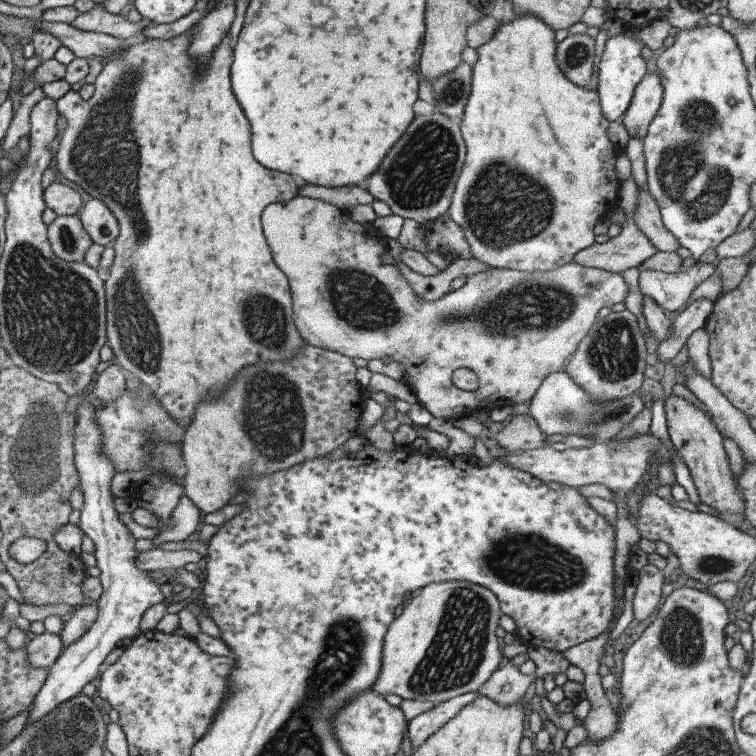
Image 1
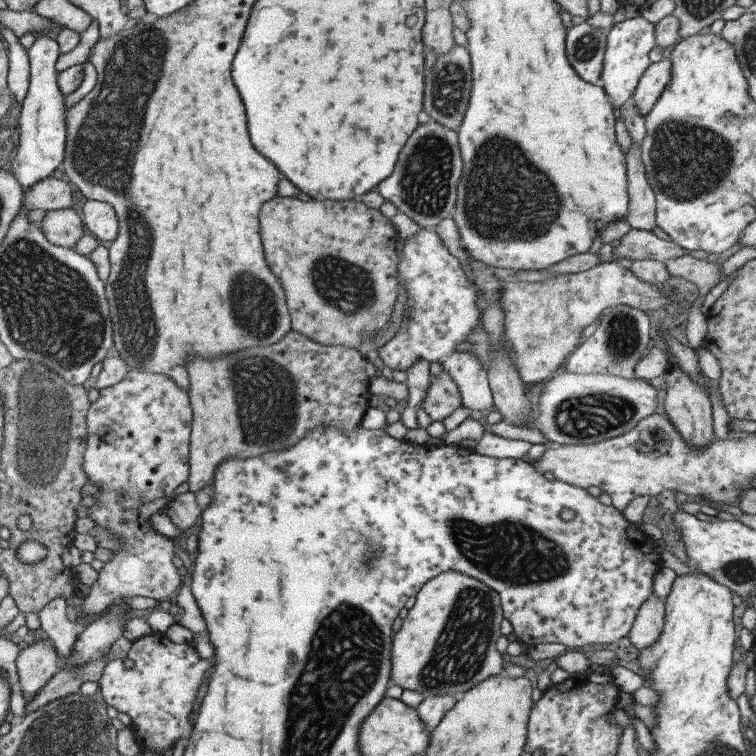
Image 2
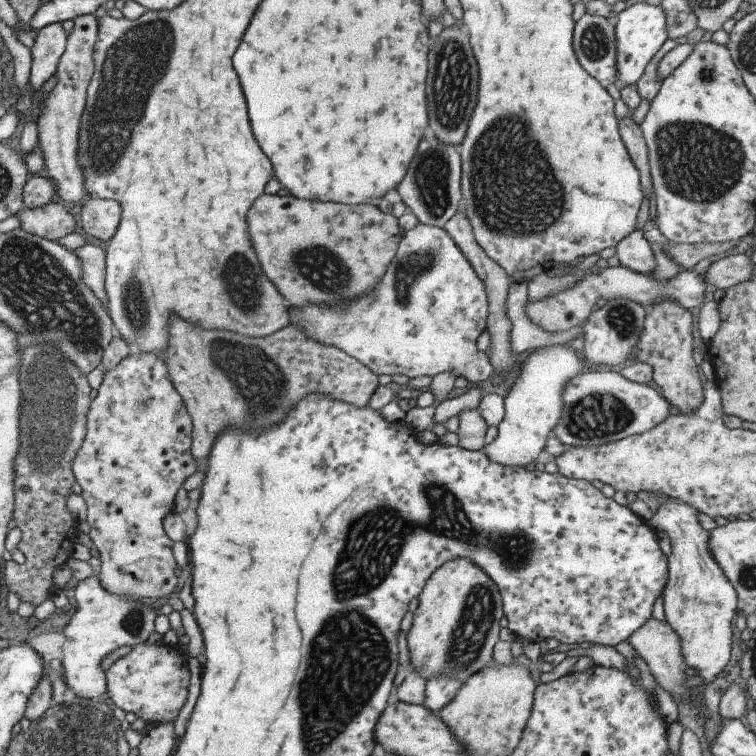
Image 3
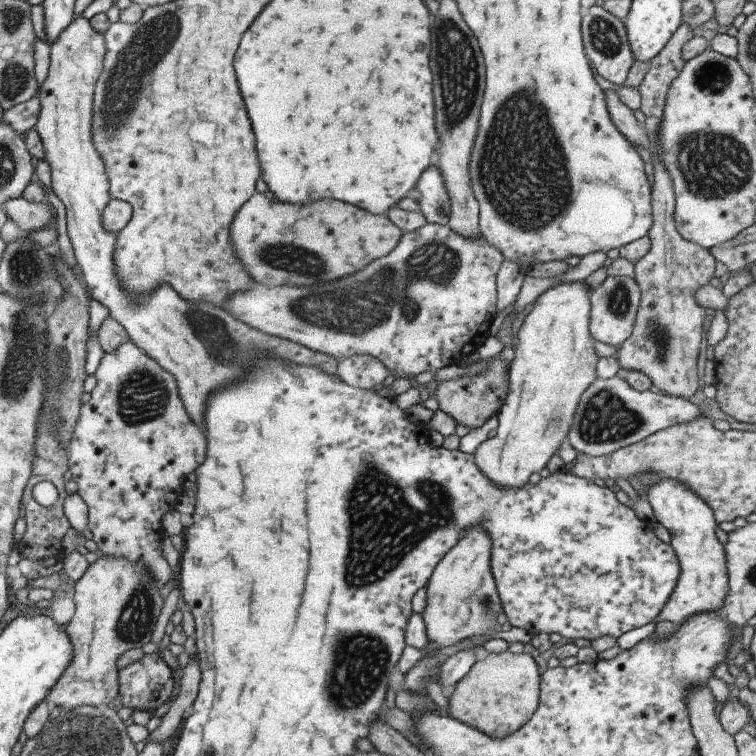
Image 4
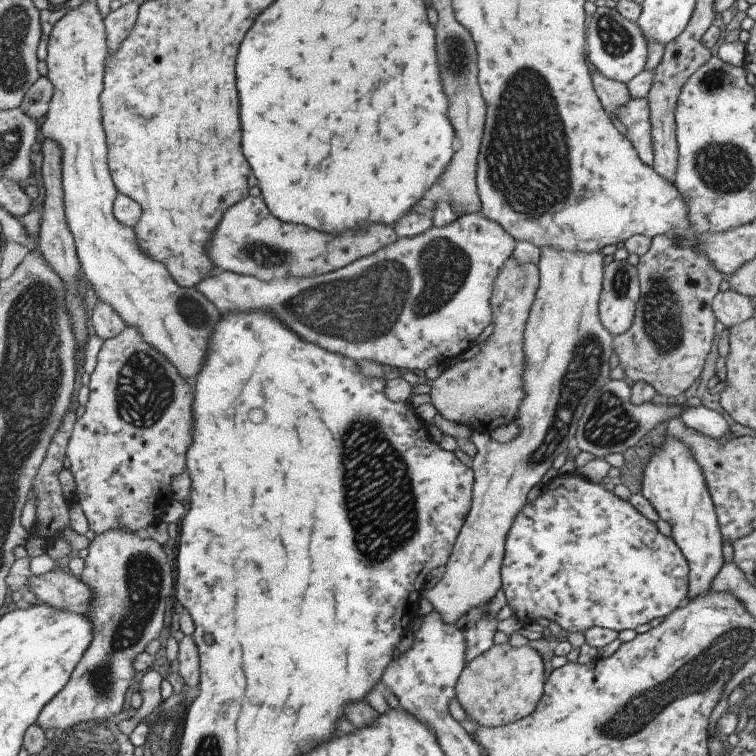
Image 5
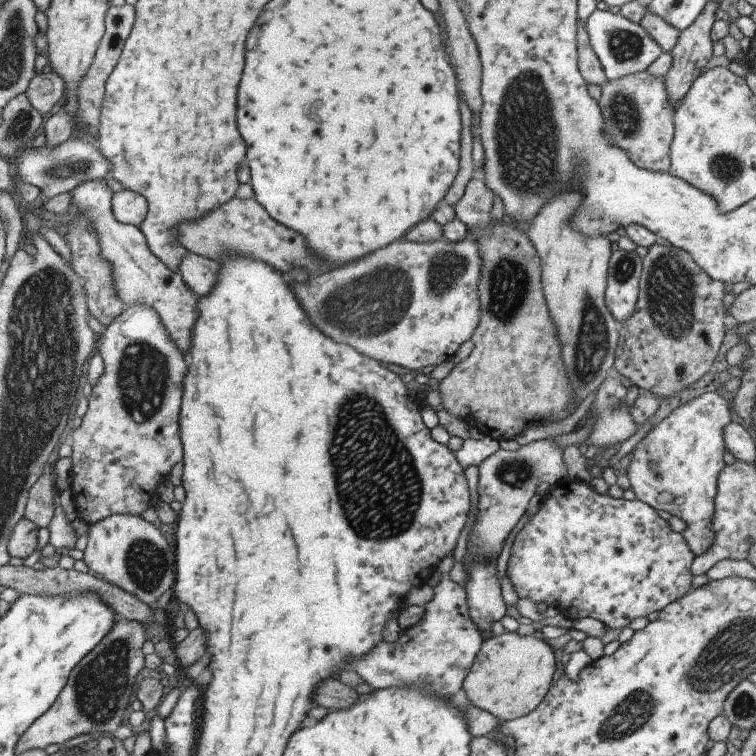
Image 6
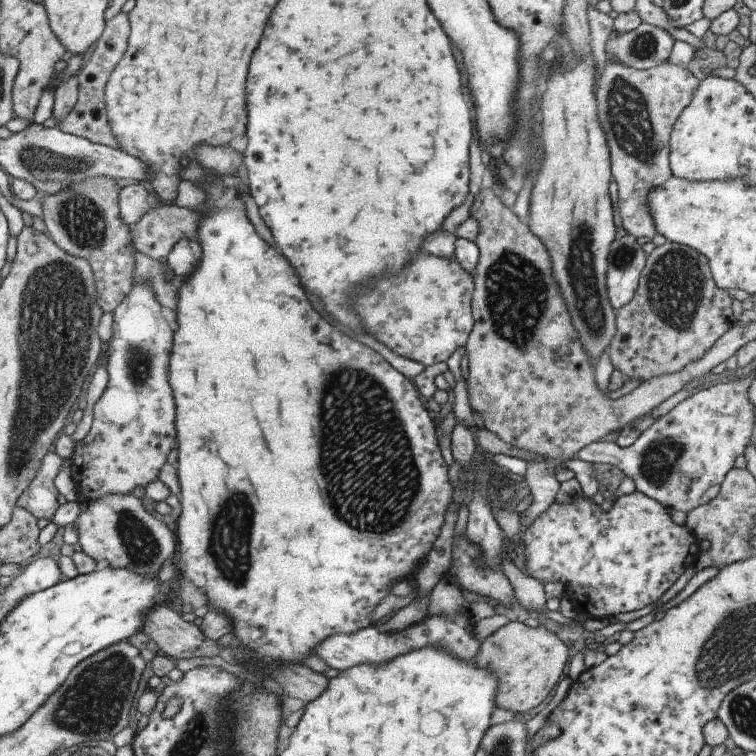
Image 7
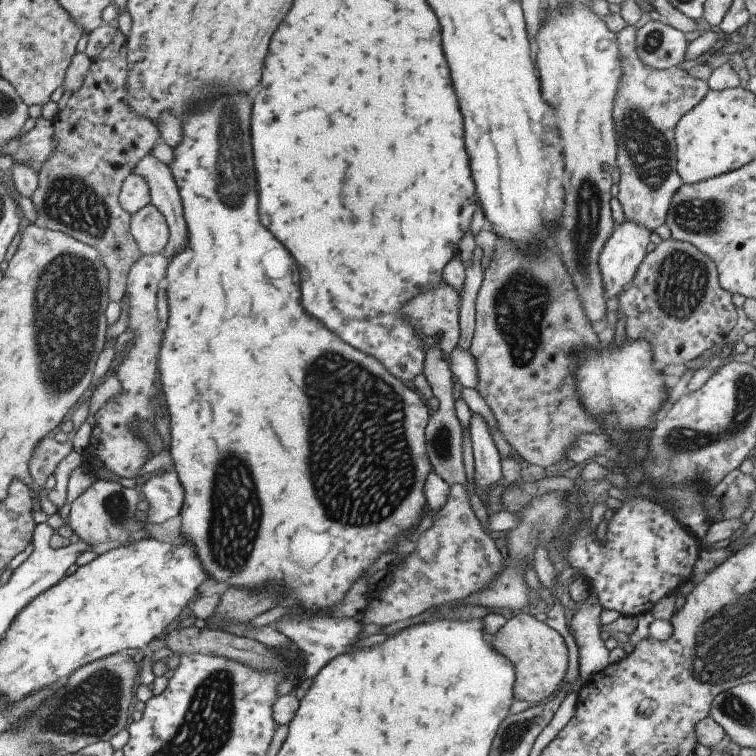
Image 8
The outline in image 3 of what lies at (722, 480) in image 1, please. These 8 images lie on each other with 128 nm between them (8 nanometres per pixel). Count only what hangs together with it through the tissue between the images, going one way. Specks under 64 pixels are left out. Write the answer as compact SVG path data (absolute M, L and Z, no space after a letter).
M657 300L644 309L643 328L631 360L649 364L652 380L661 388L661 396L683 415L693 414L703 402L699 372L692 357L691 313L673 300Z

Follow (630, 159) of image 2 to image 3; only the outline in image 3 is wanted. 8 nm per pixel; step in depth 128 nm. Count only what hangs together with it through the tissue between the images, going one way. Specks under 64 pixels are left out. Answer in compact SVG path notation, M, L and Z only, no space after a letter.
M629 116L617 119L616 123L623 146L636 169L639 170L641 192L649 197L649 194L651 194L651 180L648 168L647 146L645 146L643 132L641 132L641 128Z

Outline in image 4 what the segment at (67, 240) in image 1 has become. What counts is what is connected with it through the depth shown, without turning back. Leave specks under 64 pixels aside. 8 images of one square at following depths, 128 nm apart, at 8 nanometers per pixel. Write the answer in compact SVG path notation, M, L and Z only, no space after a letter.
M22 196L19 199L8 200L2 209L6 218L10 218L23 230L32 233L54 225L55 215L52 207L46 202L28 203Z

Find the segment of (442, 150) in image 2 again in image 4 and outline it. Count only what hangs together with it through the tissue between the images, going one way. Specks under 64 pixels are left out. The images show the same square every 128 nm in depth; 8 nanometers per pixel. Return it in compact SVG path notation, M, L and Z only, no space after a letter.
M434 163L421 172L414 190L419 192L417 204L420 214L425 216L426 223L446 225L450 214L449 196L443 186L443 176L439 174Z

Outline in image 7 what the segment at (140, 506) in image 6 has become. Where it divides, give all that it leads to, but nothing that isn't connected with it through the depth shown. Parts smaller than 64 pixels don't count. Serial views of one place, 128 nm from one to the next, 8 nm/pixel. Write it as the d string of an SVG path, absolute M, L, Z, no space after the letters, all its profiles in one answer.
M133 285L130 291L123 297L123 300L112 310L112 325L111 336L109 341L104 345L103 356L106 356L105 368L108 374L108 381L103 392L99 395L99 398L93 403L92 407L92 422L89 431L85 436L74 444L72 449L72 455L70 460L71 475L74 479L76 486L76 502L88 503L103 499L107 495L129 495L131 490L135 486L143 486L157 477L159 468L163 466L163 463L167 460L167 454L176 448L176 436L175 429L173 428L173 396L171 396L171 388L167 384L167 356L169 356L169 350L171 350L172 334L167 320L161 315L161 306L155 300L154 293L150 289L150 285Z

